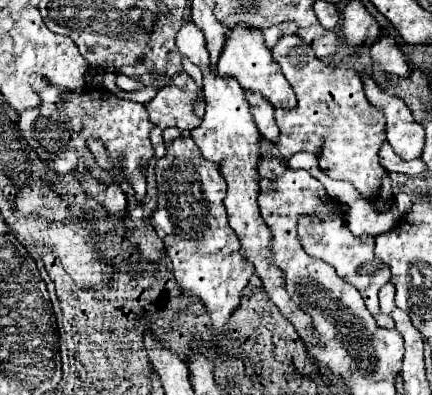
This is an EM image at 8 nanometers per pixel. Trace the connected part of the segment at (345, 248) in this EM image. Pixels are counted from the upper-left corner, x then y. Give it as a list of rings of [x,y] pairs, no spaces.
[[[337,206],[337,216],[335,216],[333,220],[327,220],[327,222],[321,222],[321,220],[317,220],[317,218],[301,216],[301,220],[299,220],[299,238],[301,238],[301,244],[303,244],[303,248],[305,248],[305,252],[307,252],[309,256],[321,258],[321,260],[325,260],[327,264],[331,264],[331,266],[337,270],[339,276],[345,276],[345,278],[349,280],[349,284],[353,284],[353,286],[361,292],[361,296],[363,296],[363,300],[365,300],[365,304],[367,304],[367,310],[373,314],[375,322],[377,322],[381,328],[395,328],[393,318],[389,318],[387,314],[383,314],[383,312],[379,310],[379,304],[377,304],[379,288],[381,288],[385,282],[389,282],[391,272],[389,272],[389,268],[385,266],[385,268],[381,268],[381,272],[363,274],[363,276],[359,274],[359,266],[375,258],[375,254],[373,254],[375,238],[371,238],[371,236],[355,238],[355,236],[349,232],[349,228],[345,226],[345,218],[343,218],[345,212],[343,212],[343,214],[341,214],[341,212],[343,212],[343,208]]]

